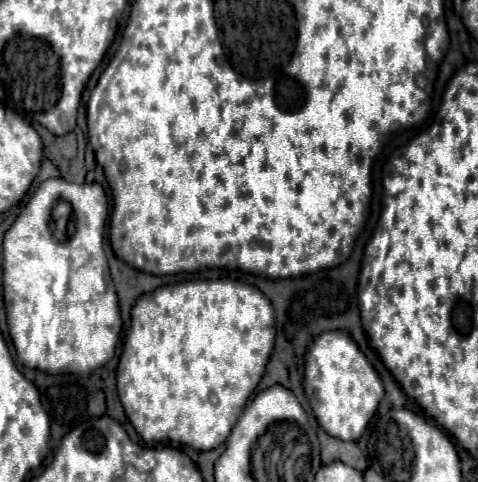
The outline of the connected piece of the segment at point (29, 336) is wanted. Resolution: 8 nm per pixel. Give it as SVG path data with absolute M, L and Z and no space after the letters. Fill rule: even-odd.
M62 177L46 179L40 183L36 193L30 197L26 207L20 211L12 227L6 231L3 240L3 259L1 268L4 273L4 303L8 315L10 337L18 353L18 363L30 369L40 369L48 373L78 373L88 377L94 369L102 367L114 357L114 347L122 329L120 307L116 289L108 271L106 255L102 249L104 221L108 215L108 201L100 183L70 183ZM58 199L72 205L74 231L62 235L52 221L52 209Z

